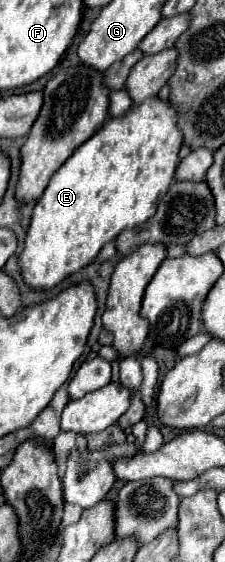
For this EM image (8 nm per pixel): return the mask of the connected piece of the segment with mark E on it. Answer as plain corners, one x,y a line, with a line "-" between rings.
152,96
138,106
132,106
126,114
108,118
104,126
88,142
84,142
84,146
80,146
64,162
64,166
60,166
60,170
56,170
52,182
46,186
32,212
32,224
20,254
22,276
30,288
48,290
60,284
66,276
90,264
102,246
114,240
124,228
140,226
152,218
158,198
174,182
174,172
180,162
178,152
182,148
182,132
176,116
176,108
170,104
170,100

